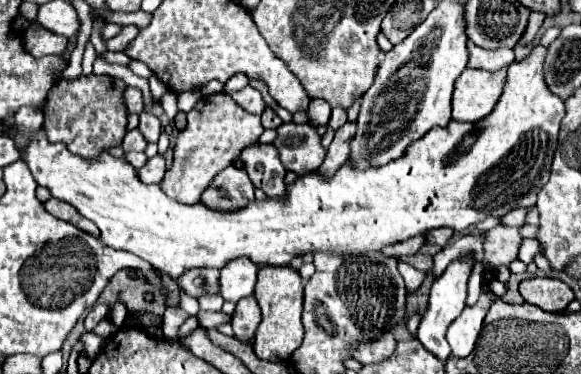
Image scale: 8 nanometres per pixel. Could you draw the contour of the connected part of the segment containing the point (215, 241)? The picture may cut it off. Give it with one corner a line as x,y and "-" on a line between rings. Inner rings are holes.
536,42
524,60
508,66
502,98
498,100
498,106
482,118
482,122
464,124
452,120
444,128
436,126
426,136
418,138
418,142
410,144
410,150
406,150
402,158
390,160
390,164
384,166
368,166
360,170
352,162
346,162
330,178
322,178
318,172
298,176
298,180
286,184
286,198
254,200
242,210
220,212
204,206
202,202
192,206
180,204
166,196
162,184
144,184
138,178
138,170
128,162
110,154
102,154
100,160
86,162
84,158
70,154
64,144
50,144
44,130
40,130
28,144
24,160
40,186
48,188
54,198
70,202
82,216
100,228
100,240
106,246
126,250
148,260
154,268
170,274
174,280
190,268
222,268
226,262
240,256
250,258
258,266
282,266
302,260
304,254
364,254
394,242
402,242
414,234
426,234
434,228
446,226
454,232
462,232
488,216
504,216
518,206
530,208
536,204
538,192
550,180
558,128
564,116
564,102
548,90
544,80
546,50
546,46

